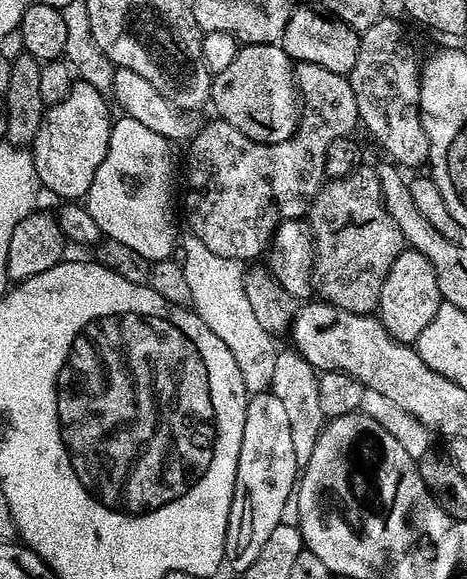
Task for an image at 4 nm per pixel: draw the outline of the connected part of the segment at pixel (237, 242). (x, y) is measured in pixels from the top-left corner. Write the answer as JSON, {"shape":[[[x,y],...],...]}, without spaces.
{"shape":[[[303,62],[294,63],[293,81],[297,84],[299,119],[291,138],[278,144],[260,144],[247,138],[247,134],[239,134],[239,130],[225,120],[213,118],[210,124],[204,123],[197,135],[188,141],[189,153],[185,156],[185,212],[189,215],[188,227],[204,246],[223,258],[248,262],[256,256],[264,257],[269,243],[273,241],[273,231],[283,222],[300,220],[308,213],[309,205],[326,179],[327,146],[331,146],[335,138],[356,133],[359,97],[351,90],[348,76],[323,70],[323,66],[315,66],[315,62]]]}

